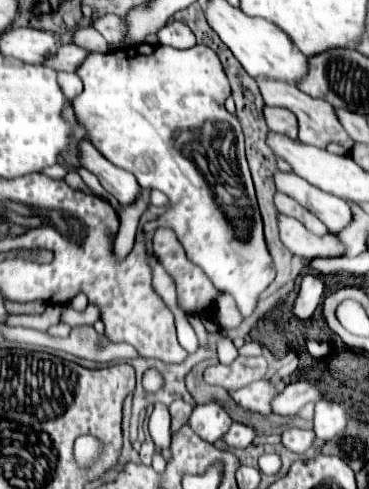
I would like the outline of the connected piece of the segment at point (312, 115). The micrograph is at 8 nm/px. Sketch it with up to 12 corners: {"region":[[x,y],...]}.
{"region":[[257,79],[265,105],[297,115],[301,143],[353,147],[335,107]]}

